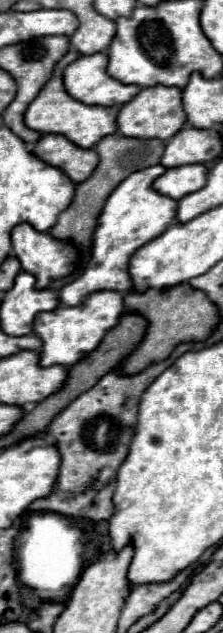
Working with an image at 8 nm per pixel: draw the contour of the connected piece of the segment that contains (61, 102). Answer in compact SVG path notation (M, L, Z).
M67 51L61 61L55 65L55 71L51 79L43 85L41 93L31 101L27 113L25 113L25 125L33 131L39 133L57 133L67 137L71 143L75 143L81 149L91 149L97 141L101 141L107 135L113 135L117 131L115 119L117 119L117 107L91 107L83 105L81 101L73 99L65 89L63 89L63 69L79 57L77 51Z

